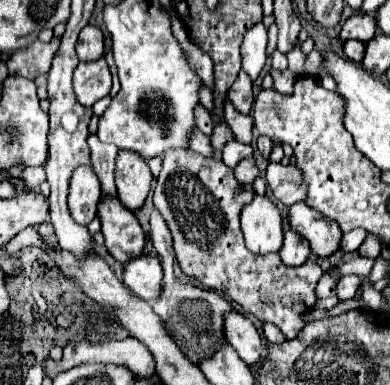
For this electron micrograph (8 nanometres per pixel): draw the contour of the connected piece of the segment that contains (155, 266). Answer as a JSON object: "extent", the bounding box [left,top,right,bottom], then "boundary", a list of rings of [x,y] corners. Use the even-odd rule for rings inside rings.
{"extent":[125,256,163,300],"boundary":[[[139,256],[125,264],[125,286],[141,300],[155,300],[161,294],[163,268],[155,256]]]}

